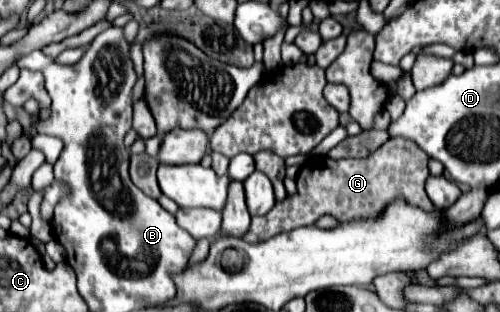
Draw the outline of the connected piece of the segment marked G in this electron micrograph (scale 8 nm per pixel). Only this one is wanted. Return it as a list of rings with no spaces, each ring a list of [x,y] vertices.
[[[395,137],[383,143],[371,157],[363,159],[329,159],[321,155],[311,155],[299,169],[297,175],[297,195],[287,197],[277,203],[267,215],[253,217],[249,231],[243,235],[245,241],[257,243],[271,239],[279,233],[293,231],[297,227],[313,225],[321,215],[329,213],[337,217],[339,223],[349,221],[353,217],[369,217],[377,215],[385,209],[385,205],[395,197],[405,197],[411,205],[419,205],[423,209],[431,209],[433,203],[425,193],[425,179],[429,177],[427,153],[419,149],[407,137]]]

